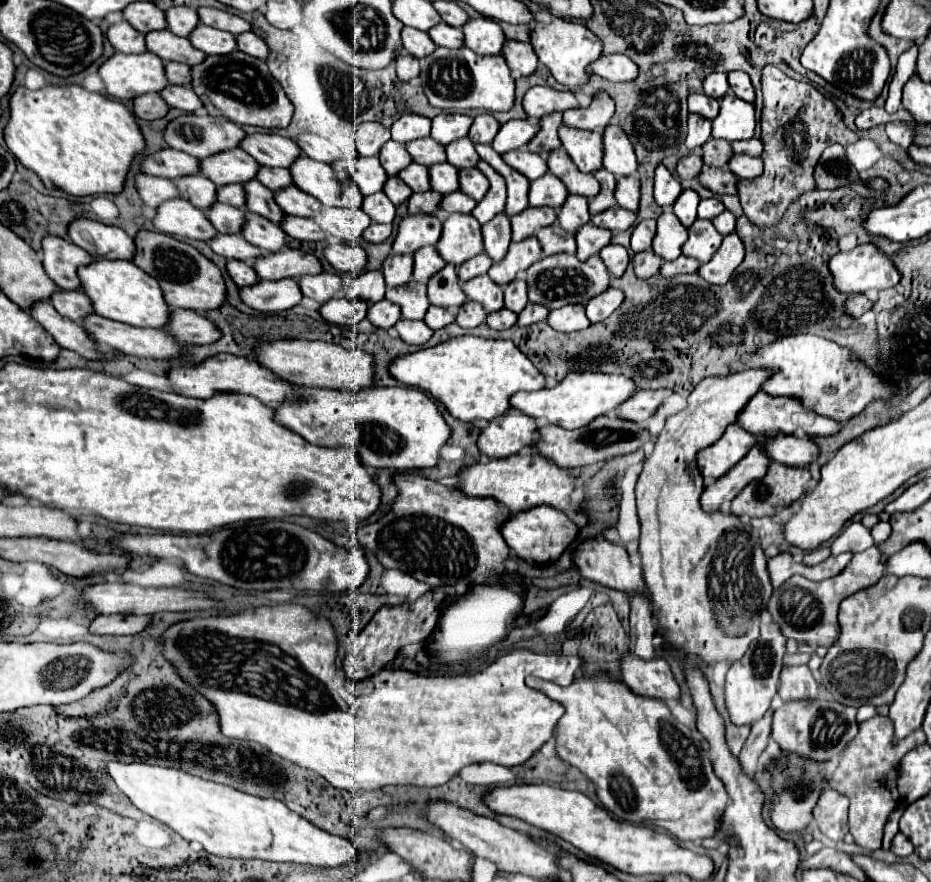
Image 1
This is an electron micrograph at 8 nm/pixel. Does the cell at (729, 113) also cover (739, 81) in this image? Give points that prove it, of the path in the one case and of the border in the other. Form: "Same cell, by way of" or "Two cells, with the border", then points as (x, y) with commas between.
Two cells, with the border (731, 91), (736, 96), (738, 96), (739, 99), (745, 100), (746, 102), (753, 104)

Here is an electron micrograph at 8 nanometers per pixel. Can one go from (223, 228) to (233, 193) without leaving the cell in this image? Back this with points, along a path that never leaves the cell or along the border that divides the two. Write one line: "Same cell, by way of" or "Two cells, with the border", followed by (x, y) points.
Two cells, with the border (217, 201), (223, 202), (224, 204), (230, 204), (230, 206), (235, 206), (238, 208), (245, 207)

